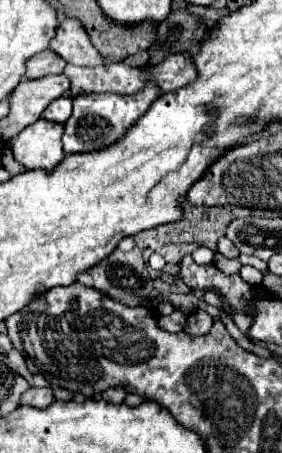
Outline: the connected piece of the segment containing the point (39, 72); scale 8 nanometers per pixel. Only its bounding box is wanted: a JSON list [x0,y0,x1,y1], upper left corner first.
[25,49,65,79]

